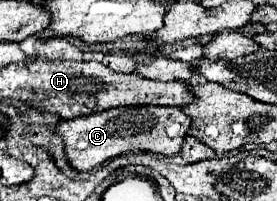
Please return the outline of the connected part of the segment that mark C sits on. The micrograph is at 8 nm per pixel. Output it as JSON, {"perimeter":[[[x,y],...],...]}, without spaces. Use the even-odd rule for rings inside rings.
{"perimeter":[[[116,107],[76,119],[64,119],[56,127],[66,145],[70,165],[78,171],[90,171],[96,165],[130,151],[150,151],[162,155],[180,155],[188,137],[192,119],[180,107]]]}

